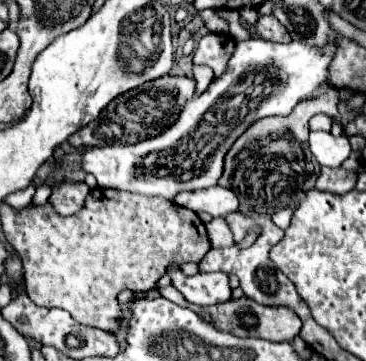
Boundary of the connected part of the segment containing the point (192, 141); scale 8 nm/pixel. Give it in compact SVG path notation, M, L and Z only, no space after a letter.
M259 37L236 42L226 72L220 78L214 78L202 94L196 94L186 102L178 120L168 130L136 144L86 148L80 166L84 172L96 176L100 188L162 196L166 200L172 200L184 190L216 186L224 170L224 156L236 138L240 138L254 120L274 114L286 116L300 100L326 86L334 52L334 44L316 50L302 42L272 44Z

